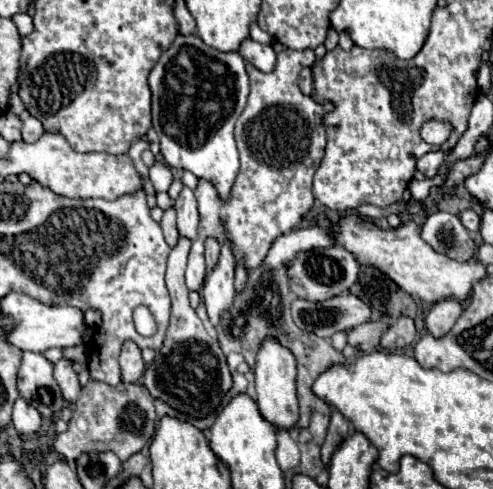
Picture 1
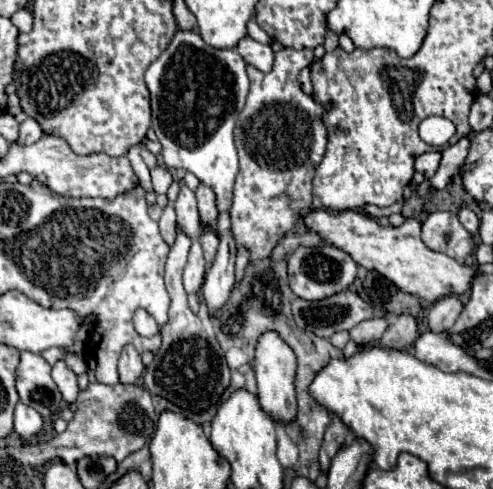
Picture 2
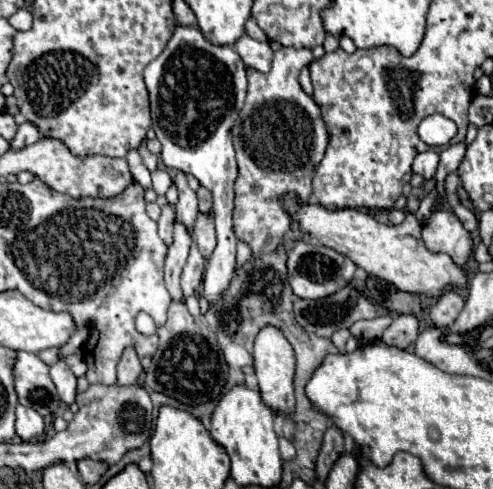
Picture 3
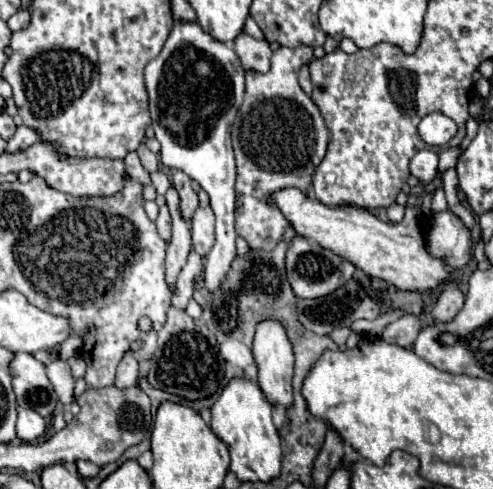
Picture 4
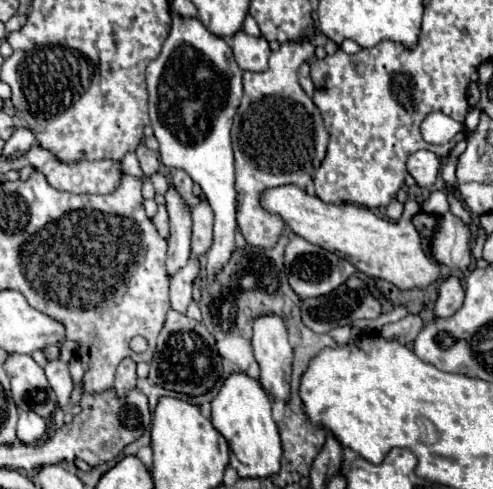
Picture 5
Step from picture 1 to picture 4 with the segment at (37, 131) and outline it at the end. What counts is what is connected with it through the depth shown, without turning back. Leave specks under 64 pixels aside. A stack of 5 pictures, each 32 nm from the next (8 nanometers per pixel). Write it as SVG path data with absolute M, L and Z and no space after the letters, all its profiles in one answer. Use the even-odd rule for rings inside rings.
M18 126L16 134L8 140L8 146L6 146L6 152L14 154L14 152L22 152L26 148L30 148L32 144L36 144L40 138L36 136L36 132L28 126Z

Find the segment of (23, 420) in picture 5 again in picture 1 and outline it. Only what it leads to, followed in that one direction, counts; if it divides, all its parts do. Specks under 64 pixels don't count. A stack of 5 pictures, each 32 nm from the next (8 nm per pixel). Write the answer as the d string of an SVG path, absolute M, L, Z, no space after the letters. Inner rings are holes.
M18 398L14 404L14 412L12 412L12 424L18 430L18 434L26 438L40 430L42 416L40 412L36 412L36 408L32 408L30 404L24 404L24 400Z

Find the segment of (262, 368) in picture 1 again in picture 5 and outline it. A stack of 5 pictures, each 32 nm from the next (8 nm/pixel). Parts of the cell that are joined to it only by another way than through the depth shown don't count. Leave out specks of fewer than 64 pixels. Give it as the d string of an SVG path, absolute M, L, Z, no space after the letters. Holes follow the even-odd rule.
M264 312L254 318L252 330L254 330L252 348L254 348L256 362L260 366L260 384L264 386L264 390L270 390L272 398L286 400L290 390L290 374L292 374L292 346L288 342L286 324L274 312Z

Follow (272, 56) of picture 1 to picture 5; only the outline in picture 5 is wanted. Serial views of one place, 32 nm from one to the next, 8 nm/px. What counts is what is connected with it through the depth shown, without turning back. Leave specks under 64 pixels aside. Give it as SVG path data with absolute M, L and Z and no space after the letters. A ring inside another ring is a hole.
M236 32L232 36L232 54L236 64L242 70L264 70L268 66L268 56L270 56L270 46L264 36L254 38L248 36L246 32Z

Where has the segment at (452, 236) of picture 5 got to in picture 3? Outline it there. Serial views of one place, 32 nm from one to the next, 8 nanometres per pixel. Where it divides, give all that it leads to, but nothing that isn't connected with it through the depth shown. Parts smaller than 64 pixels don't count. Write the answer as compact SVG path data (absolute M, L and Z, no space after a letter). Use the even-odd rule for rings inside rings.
M436 210L422 226L422 240L432 254L448 254L456 266L464 266L472 254L472 236L454 212Z

